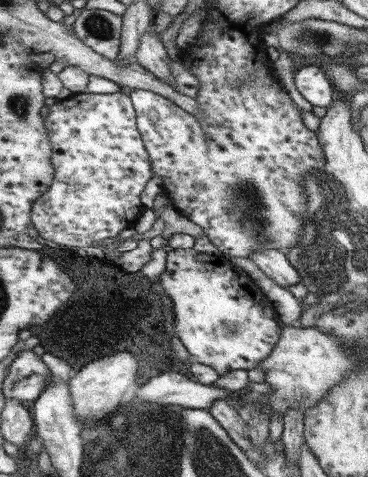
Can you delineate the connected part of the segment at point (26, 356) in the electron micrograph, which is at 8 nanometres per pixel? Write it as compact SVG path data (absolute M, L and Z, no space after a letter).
M32 349L17 353L8 370L4 372L2 394L5 399L34 402L45 384L54 376Z

